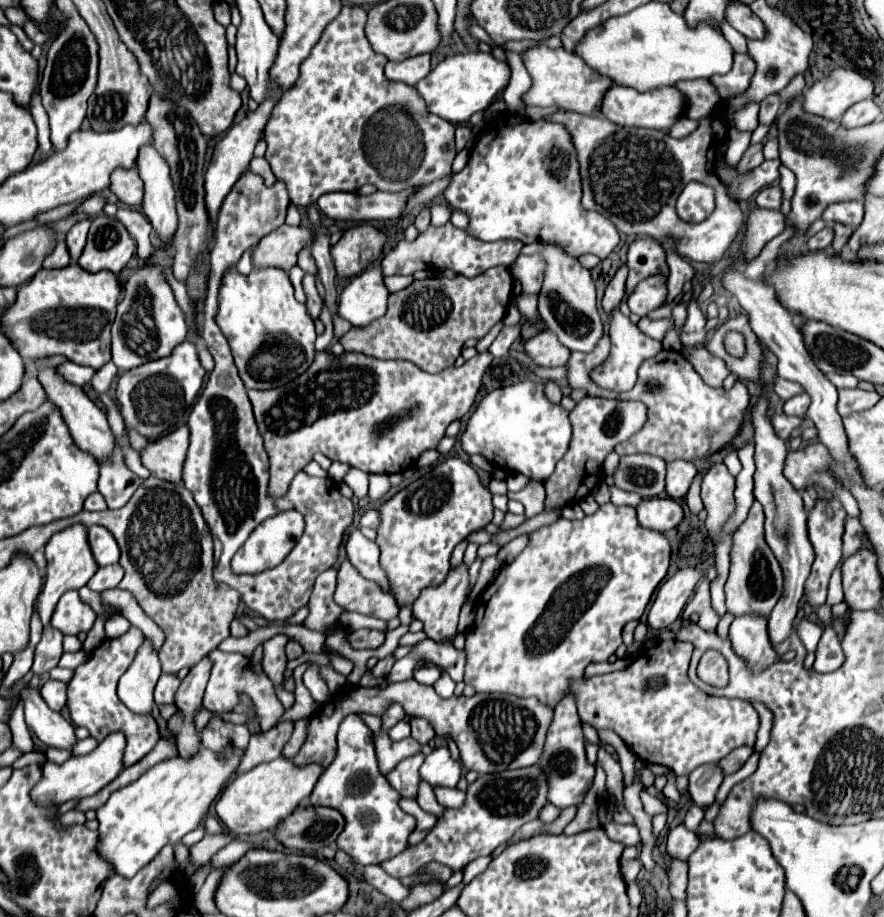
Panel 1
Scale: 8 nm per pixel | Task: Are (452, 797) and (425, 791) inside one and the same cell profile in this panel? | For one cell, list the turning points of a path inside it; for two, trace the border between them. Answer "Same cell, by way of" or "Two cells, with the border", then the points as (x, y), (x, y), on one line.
Two cells, with the border (433, 787), (437, 802), (446, 807)

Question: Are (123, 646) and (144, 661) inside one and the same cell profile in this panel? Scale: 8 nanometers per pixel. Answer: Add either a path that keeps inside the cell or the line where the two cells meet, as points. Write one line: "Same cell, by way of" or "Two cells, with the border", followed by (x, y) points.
Two cells, with the border (144, 636), (143, 643), (139, 650), (137, 650), (133, 663), (119, 680), (117, 694), (121, 702), (124, 702), (129, 710), (142, 715), (151, 713)

